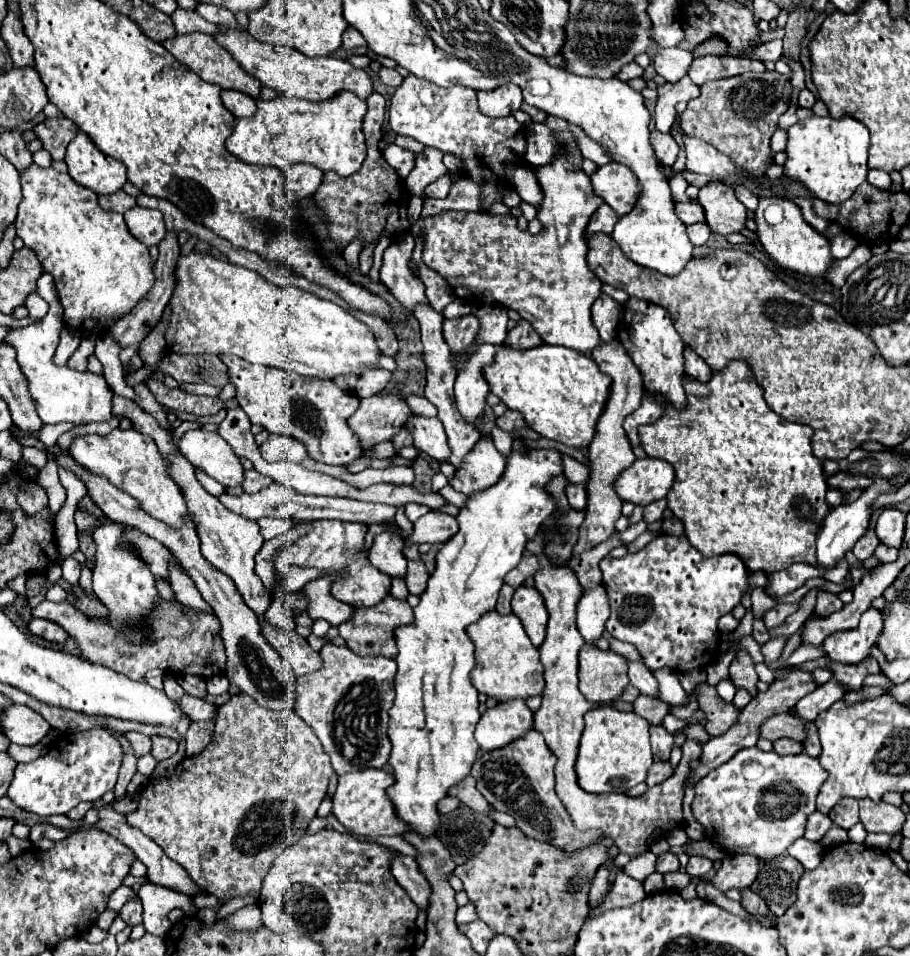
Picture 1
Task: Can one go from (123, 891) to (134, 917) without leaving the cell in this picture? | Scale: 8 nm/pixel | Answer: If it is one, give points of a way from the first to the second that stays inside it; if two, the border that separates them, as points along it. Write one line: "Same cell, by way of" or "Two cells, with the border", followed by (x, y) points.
Two cells, with the border (119, 914), (122, 906), (130, 898), (134, 898), (137, 895)

